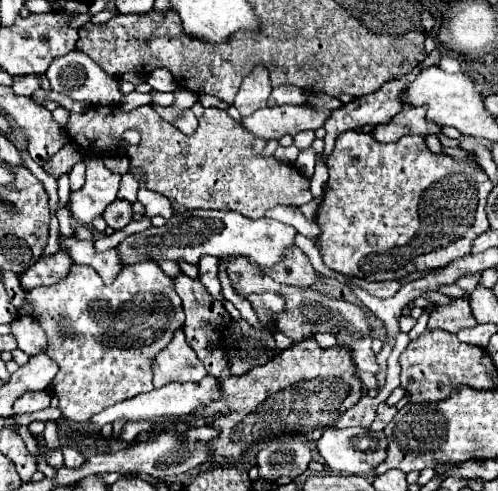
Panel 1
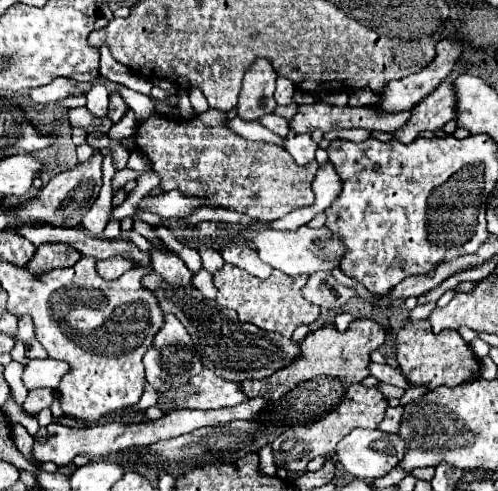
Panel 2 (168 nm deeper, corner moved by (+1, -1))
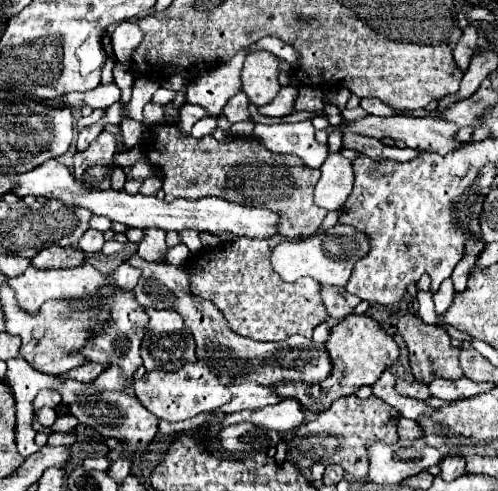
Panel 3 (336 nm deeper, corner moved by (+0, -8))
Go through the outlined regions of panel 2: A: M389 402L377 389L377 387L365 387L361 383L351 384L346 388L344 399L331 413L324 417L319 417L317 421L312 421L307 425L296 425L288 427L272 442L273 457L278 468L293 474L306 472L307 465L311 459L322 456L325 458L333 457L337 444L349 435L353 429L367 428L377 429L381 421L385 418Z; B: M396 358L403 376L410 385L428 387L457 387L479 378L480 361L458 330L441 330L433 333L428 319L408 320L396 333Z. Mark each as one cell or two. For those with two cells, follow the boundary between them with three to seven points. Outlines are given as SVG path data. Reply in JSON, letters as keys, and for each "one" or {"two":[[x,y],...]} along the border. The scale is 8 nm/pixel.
{"A":"one","B":"one"}

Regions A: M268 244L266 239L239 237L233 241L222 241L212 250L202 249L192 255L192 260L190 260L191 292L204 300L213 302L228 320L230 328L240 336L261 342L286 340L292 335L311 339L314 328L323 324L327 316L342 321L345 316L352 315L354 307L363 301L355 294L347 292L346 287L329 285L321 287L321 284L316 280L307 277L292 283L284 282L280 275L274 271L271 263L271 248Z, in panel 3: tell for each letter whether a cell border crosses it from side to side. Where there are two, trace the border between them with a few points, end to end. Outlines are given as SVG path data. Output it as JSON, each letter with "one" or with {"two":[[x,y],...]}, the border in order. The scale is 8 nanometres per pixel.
{"A":{"two":[[321,287],[319,295],[327,315]]}}

